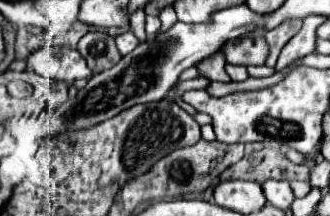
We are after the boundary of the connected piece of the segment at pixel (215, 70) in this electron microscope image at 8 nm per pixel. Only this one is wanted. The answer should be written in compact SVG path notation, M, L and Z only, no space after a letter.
M215 52L215 54L207 56L205 60L201 60L201 62L197 64L197 68L199 68L201 74L203 74L205 78L209 78L209 80L231 82L231 78L229 78L227 72L225 72L225 58L223 58L219 52Z

